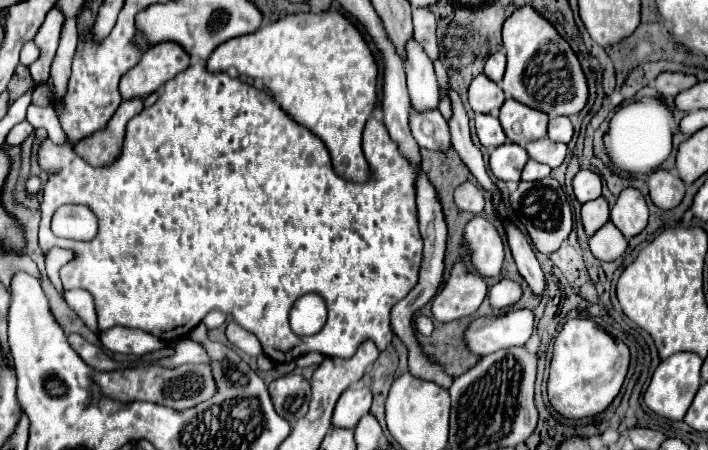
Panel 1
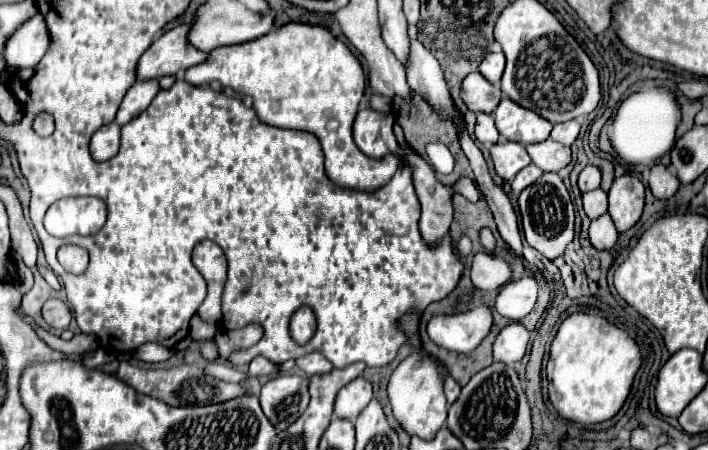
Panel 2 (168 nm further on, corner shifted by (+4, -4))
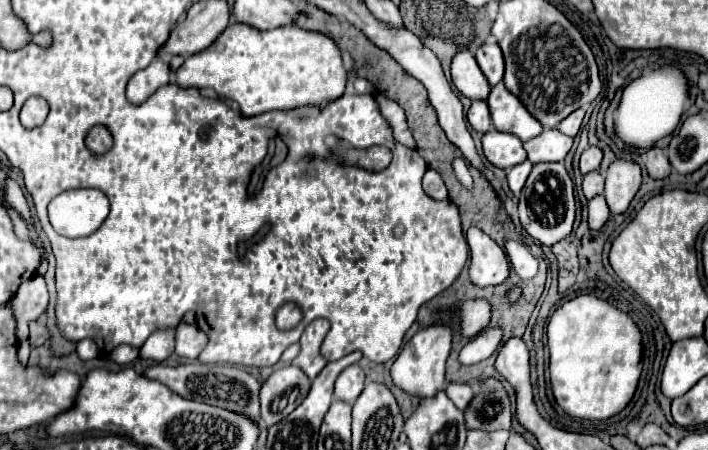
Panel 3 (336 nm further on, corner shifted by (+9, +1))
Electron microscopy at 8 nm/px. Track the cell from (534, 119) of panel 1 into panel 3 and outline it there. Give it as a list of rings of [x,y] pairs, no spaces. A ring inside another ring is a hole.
[[[499,83],[491,89],[487,103],[491,109],[495,129],[513,133],[523,143],[537,137],[543,131],[539,127],[539,121],[535,117],[531,117],[531,113],[523,107],[523,103],[519,103],[519,99],[515,95],[511,95],[511,91],[507,91],[507,87],[503,83]]]

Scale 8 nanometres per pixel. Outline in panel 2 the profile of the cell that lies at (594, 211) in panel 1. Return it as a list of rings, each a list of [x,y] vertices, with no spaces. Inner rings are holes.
[[[600,188],[596,192],[584,194],[582,202],[584,202],[584,212],[590,220],[596,220],[596,218],[600,218],[602,214],[608,212],[608,198]]]

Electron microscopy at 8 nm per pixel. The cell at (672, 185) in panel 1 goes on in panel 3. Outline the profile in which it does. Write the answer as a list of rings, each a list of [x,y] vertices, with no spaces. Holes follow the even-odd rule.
[[[651,147],[645,153],[645,167],[653,179],[665,179],[671,173],[669,159],[661,147]]]

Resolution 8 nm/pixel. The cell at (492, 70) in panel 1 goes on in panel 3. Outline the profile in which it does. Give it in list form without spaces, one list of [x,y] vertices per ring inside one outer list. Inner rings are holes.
[[[485,43],[477,49],[477,63],[483,71],[483,75],[487,77],[489,85],[497,85],[503,79],[505,73],[505,61],[503,61],[503,53],[497,47],[497,43]]]

